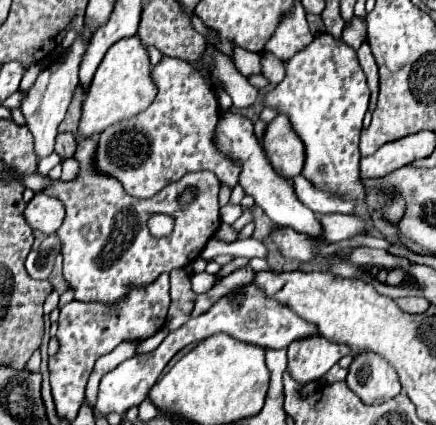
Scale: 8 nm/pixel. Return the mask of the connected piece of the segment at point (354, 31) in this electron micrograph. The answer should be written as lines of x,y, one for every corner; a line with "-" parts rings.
354,16
352,22
350,22
348,26
344,26
342,40
344,40
348,46
352,46
354,50
358,50
360,44
366,40
366,20

